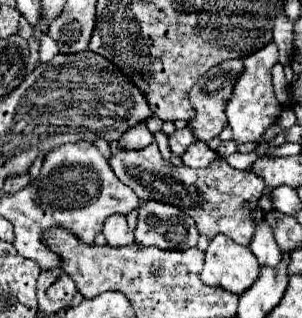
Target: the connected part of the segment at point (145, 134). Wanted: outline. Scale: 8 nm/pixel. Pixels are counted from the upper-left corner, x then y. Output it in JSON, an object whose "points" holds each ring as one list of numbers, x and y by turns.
{"points":[[135,125,133,129,127,129,121,139,119,139,119,147,121,149,143,149,147,145,153,143,153,135,151,131,143,125]]}

